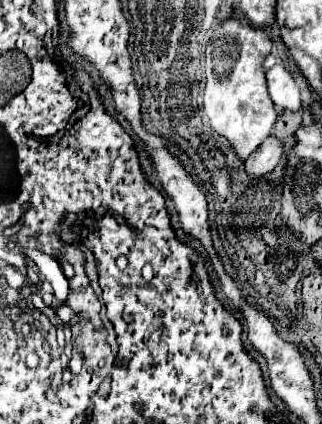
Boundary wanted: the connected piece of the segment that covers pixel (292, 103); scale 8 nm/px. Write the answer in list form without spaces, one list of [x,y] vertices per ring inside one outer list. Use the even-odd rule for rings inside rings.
[[[276,64],[274,68],[270,68],[266,72],[266,78],[268,78],[270,98],[272,98],[272,102],[276,104],[278,110],[296,112],[302,106],[300,88],[294,82],[292,74],[282,64]]]

